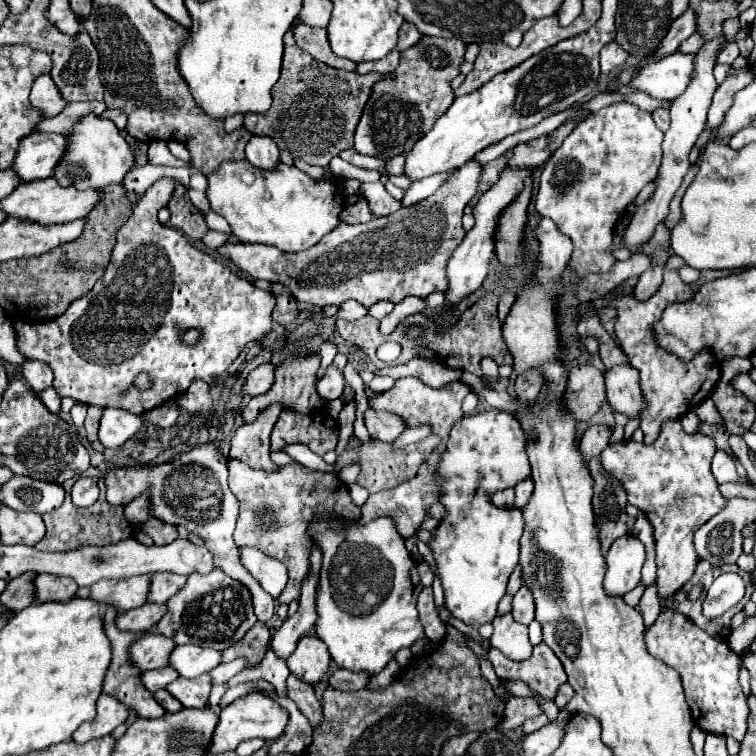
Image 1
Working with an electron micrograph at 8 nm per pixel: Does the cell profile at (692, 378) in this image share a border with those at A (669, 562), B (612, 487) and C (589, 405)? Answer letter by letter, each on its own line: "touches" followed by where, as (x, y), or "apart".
A: touches (659, 431)
B: apart
C: apart

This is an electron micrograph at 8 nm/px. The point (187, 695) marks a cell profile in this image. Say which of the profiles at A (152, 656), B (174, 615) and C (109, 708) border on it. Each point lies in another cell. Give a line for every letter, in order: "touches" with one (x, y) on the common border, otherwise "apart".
A: apart
B: apart
C: apart

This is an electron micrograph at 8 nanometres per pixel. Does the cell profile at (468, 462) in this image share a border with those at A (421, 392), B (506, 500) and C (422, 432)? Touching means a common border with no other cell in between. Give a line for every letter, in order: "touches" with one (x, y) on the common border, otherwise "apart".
A: touches (451, 431)
B: touches (494, 503)
C: apart

